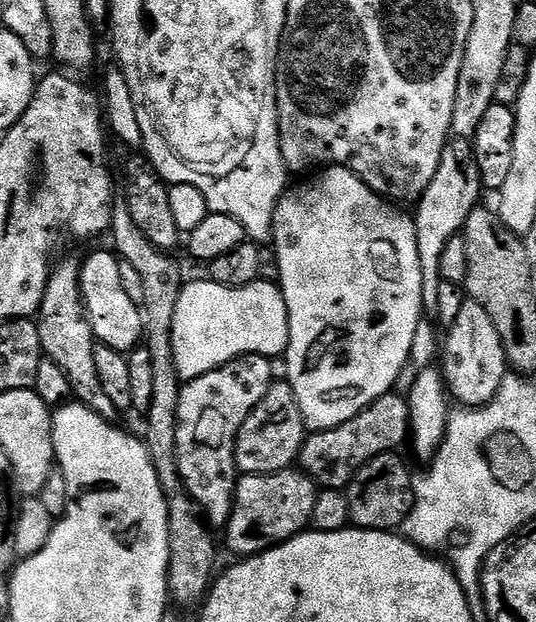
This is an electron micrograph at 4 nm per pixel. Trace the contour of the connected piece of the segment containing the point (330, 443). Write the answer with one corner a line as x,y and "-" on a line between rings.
398,392
380,396
368,404
352,420
336,428
315,430
307,433
298,453
302,473
307,474
319,487
328,490
342,490
349,486
361,466
371,462
376,456
397,451
398,445
407,441
410,432
410,404

